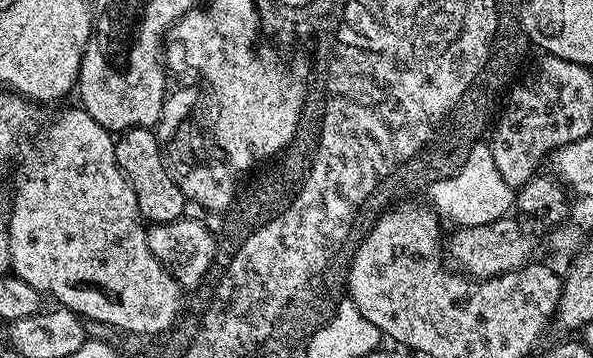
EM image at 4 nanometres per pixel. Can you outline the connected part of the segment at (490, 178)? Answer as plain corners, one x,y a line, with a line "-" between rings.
487,141
475,143
459,174
437,181
429,188
429,195
430,206
444,220
456,219
459,227
489,225
498,219
506,219
515,205
515,191
507,184
505,177
497,173
491,145

